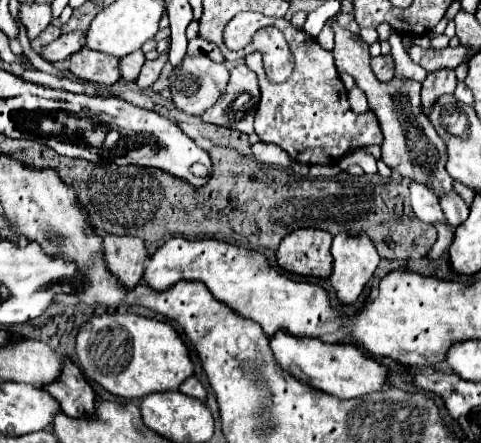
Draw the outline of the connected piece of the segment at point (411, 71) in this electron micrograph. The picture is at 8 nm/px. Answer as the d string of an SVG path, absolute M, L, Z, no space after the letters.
M392 33L390 35L390 45L392 45L392 57L394 57L394 61L396 61L396 75L400 75L400 77L410 77L410 79L414 79L414 81L424 81L426 79L426 75L428 75L428 71L426 69L422 69L420 65L416 65L412 59L410 59L410 55L406 53L406 49L402 47L402 37L398 35L398 33Z

